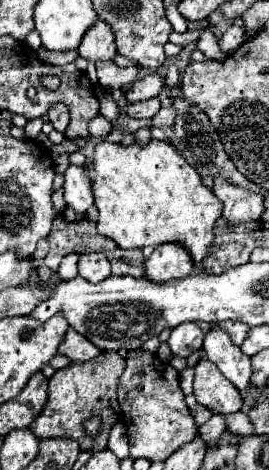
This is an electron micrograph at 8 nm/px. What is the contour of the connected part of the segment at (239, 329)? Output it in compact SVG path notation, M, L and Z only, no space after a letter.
M225 322L225 324L221 324L227 332L229 332L229 336L231 336L231 340L233 340L233 344L237 344L237 346L241 346L243 344L243 340L245 340L245 336L249 334L249 326L247 324L241 324L241 322Z

